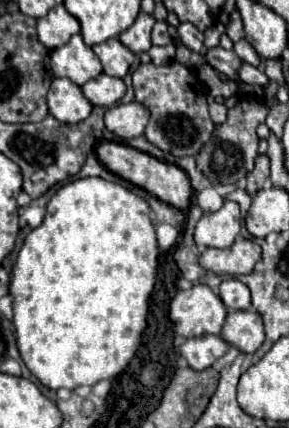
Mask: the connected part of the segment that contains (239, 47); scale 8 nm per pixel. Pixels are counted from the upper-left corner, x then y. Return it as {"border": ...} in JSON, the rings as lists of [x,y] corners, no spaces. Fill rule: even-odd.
{"border":[[[245,39],[237,41],[233,49],[235,49],[235,53],[241,57],[241,61],[245,61],[245,63],[249,63],[249,65],[253,65],[253,67],[259,67],[259,65],[261,65],[259,55],[255,53],[255,49],[253,49]]]}

